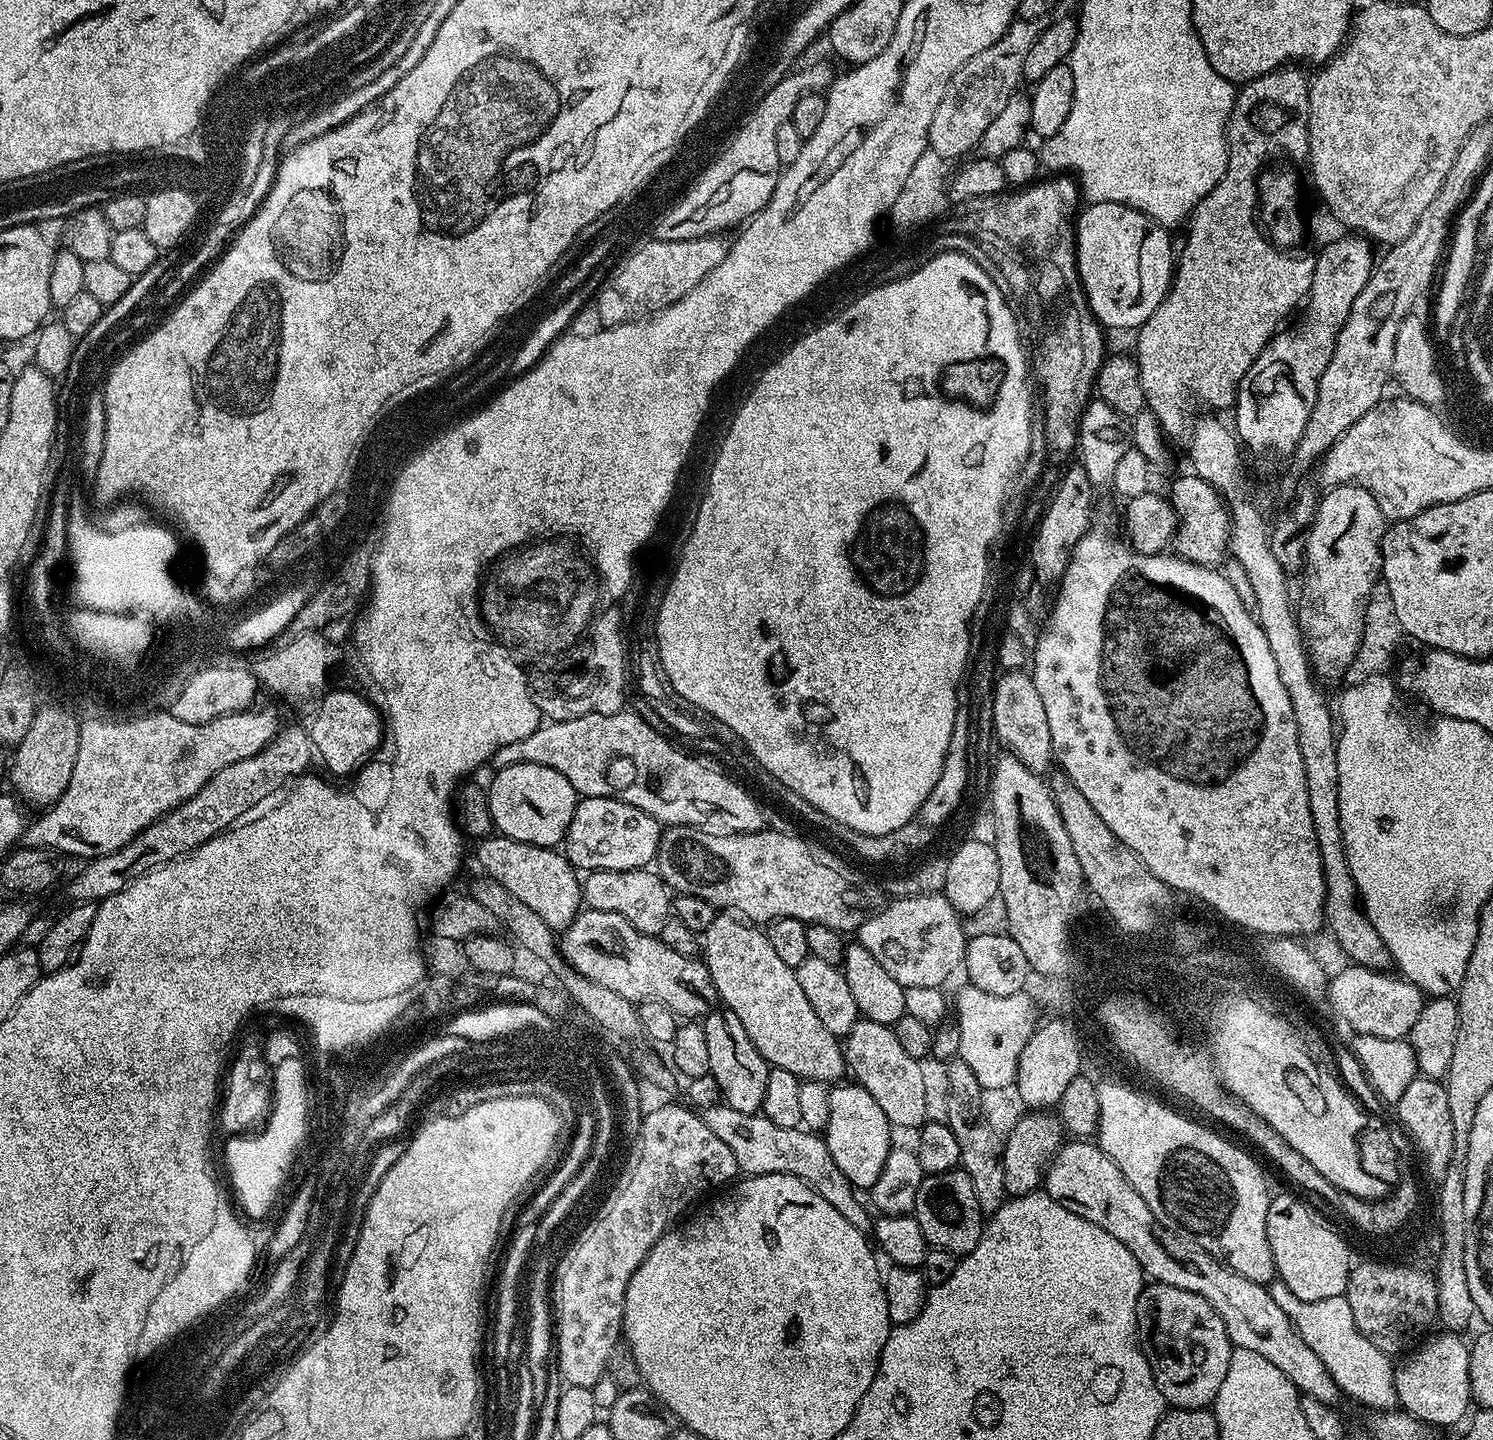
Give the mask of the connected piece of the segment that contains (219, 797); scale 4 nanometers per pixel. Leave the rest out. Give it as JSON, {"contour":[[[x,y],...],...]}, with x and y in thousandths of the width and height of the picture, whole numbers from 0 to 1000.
{"contour":[[[203,502],[196,503],[194,506],[193,503],[188,505],[184,513],[180,516],[180,519],[170,524],[170,526],[162,526],[162,529],[157,529],[151,532],[151,535],[146,535],[146,538],[143,538],[143,540],[141,540],[141,543],[138,543],[138,546],[135,546],[135,549],[133,549],[130,554],[122,557],[115,564],[112,564],[111,567],[98,574],[98,576],[84,585],[82,590],[60,597],[57,599],[59,601],[46,614],[46,626],[70,625],[72,622],[79,621],[93,608],[126,594],[141,582],[152,578],[161,569],[160,567],[163,564],[175,558],[182,550],[186,549],[188,547],[190,548],[194,543],[204,538],[207,535],[206,530],[208,528],[210,528],[210,523],[206,505]]]}

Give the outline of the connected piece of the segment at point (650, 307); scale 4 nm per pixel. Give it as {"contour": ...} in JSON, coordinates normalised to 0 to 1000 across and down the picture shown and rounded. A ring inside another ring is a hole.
{"contour":[[[484,163],[470,164],[465,167],[435,167],[430,172],[426,172],[415,185],[409,185],[407,187],[407,192],[401,197],[398,206],[398,212],[403,219],[405,226],[411,225],[422,225],[424,222],[436,221],[446,213],[454,210],[484,179],[486,179],[488,167]]]}

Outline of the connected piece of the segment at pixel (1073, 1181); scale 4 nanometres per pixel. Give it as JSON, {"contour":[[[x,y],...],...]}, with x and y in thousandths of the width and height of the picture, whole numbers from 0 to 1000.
{"contour":[[[726,790],[717,793],[719,794],[713,794],[709,798],[711,800],[708,801],[707,806],[706,803],[698,817],[699,827],[706,832],[706,835],[722,842],[727,846],[727,849],[733,849],[733,851],[738,851],[746,857],[746,860],[749,860],[749,863],[752,863],[752,865],[762,874],[764,881],[770,890],[789,893],[789,896],[797,896],[797,899],[808,901],[808,904],[813,907],[816,915],[818,915],[818,921],[821,921],[826,937],[840,938],[840,940],[845,940],[848,946],[853,946],[853,949],[864,957],[869,967],[883,971],[883,974],[892,976],[896,974],[895,972],[898,972],[898,963],[894,957],[891,957],[891,951],[888,951],[885,943],[883,943],[883,940],[872,932],[872,926],[869,926],[864,915],[861,915],[861,910],[853,904],[851,897],[847,892],[832,888],[832,885],[822,881],[804,867],[796,865],[788,856],[778,852],[773,843],[770,843],[770,838],[765,835],[762,826],[754,821],[752,813],[746,810],[736,794]]]}

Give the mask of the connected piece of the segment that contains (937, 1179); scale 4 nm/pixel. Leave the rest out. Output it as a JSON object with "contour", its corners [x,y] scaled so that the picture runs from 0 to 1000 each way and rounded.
{"contour":[[[643,810],[620,816],[618,824],[615,824],[612,844],[624,866],[634,868],[642,874],[655,865],[655,860],[660,849],[660,844],[656,840],[650,817]]]}

